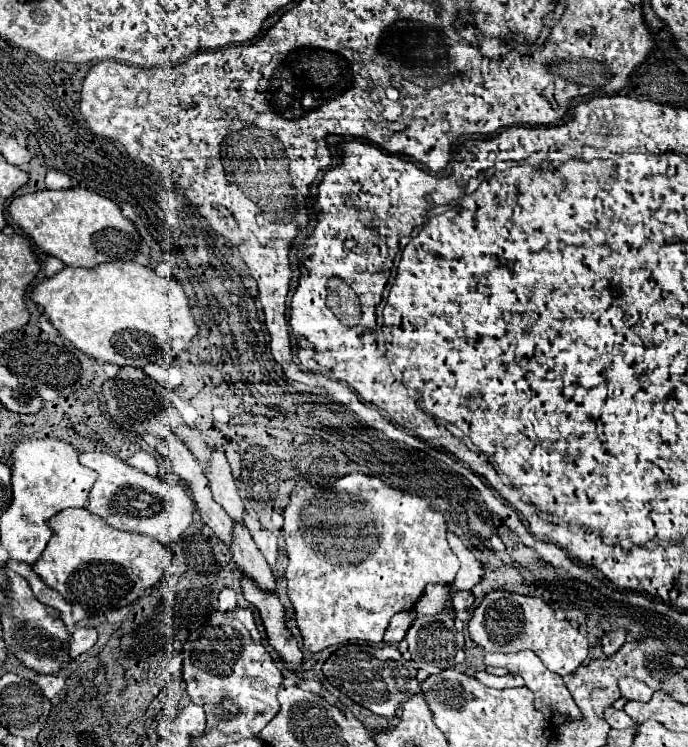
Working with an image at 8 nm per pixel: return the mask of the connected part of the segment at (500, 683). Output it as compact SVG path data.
M479 671L475 675L485 687L493 687L493 689L507 689L507 687L523 687L523 679L519 675L505 675L505 677L495 677L489 675L487 671Z

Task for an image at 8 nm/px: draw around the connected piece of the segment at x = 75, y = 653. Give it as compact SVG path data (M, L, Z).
M77 627L69 641L69 657L79 657L81 653L89 651L97 641L97 631L93 627Z

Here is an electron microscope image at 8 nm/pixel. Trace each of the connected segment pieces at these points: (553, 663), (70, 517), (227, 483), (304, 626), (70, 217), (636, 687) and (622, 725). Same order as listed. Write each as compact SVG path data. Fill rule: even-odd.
M495 591L483 599L469 621L469 635L485 651L517 653L531 649L549 671L561 677L575 671L587 659L587 639L569 621L559 621L543 599L511 591Z
M65 509L61 511L61 515L55 515L49 523L53 527L53 539L47 543L43 555L33 565L33 571L45 581L45 585L59 591L69 603L81 603L85 611L105 615L107 611L131 605L141 591L153 587L165 573L169 573L171 551L163 543L141 533L119 531L87 509Z
M213 453L213 471L205 473L213 491L213 499L227 511L227 515L233 521L243 523L245 505L239 497L239 491L235 487L235 479L231 475L229 463L223 453Z
M349 473L331 487L295 485L283 517L289 555L287 593L295 607L303 647L311 653L351 641L381 643L395 613L413 609L429 583L449 585L459 571L459 559L449 549L445 537L443 513L435 511L421 495L393 489L373 475Z
M75 187L63 191L35 191L13 197L9 215L35 241L35 245L65 265L97 267L109 261L131 261L139 253L141 237L135 225L121 215L121 209L111 199Z
M621 677L617 681L621 695L629 701L649 701L653 697L653 689L647 687L641 679L633 679L633 677Z
M613 707L609 711L605 711L605 719L613 729L629 729L629 727L633 727L633 721L627 717L627 713L617 711Z

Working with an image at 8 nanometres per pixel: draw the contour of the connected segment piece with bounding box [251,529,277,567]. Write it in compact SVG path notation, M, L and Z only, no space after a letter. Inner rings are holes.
M257 529L251 535L253 535L257 547L261 549L261 553L265 555L267 563L273 567L275 559L277 559L277 537L275 537L275 533L271 533L267 529Z

